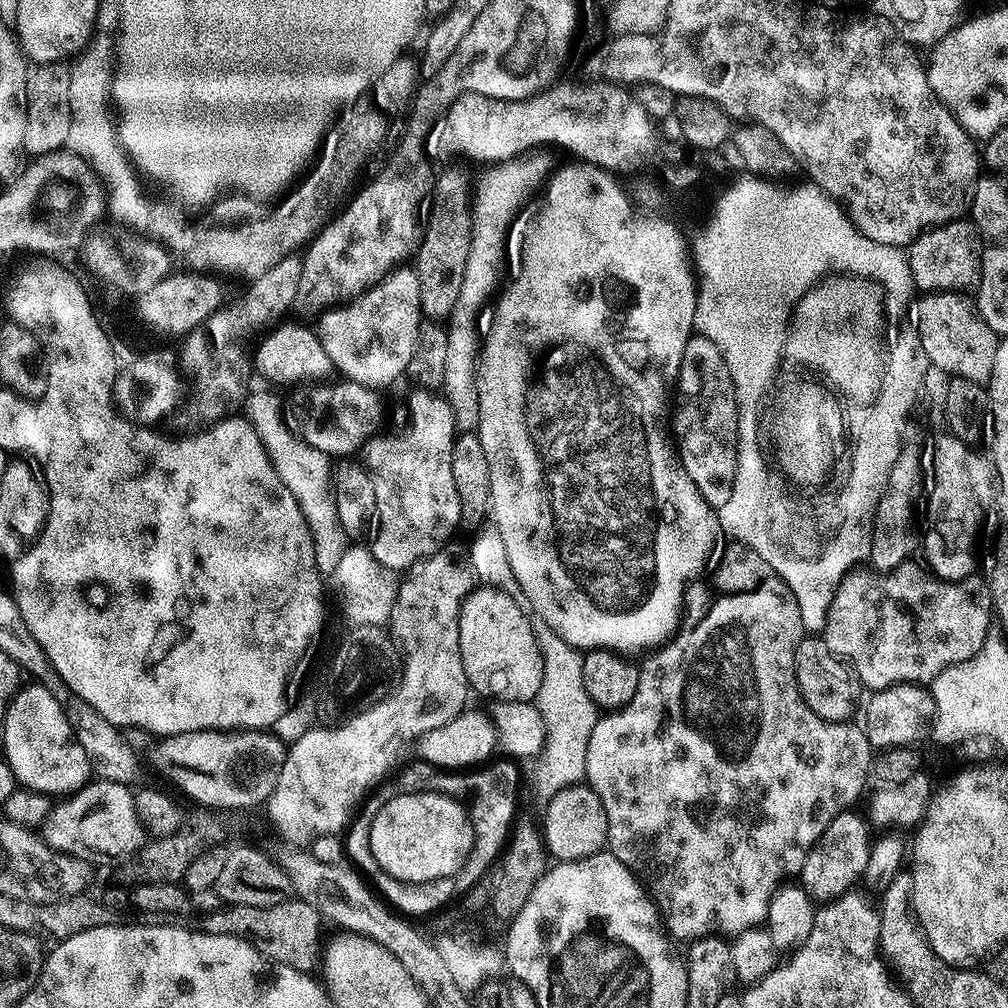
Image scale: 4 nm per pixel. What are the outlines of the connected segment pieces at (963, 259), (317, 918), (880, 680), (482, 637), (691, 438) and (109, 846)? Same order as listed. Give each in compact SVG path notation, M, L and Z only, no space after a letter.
M957 218L921 232L911 244L907 245L906 255L912 283L921 293L963 293L977 283L978 244L974 239L973 225L967 219Z
M289 898L274 906L242 906L224 904L222 908L199 917L199 931L206 934L222 934L242 938L250 946L271 960L273 964L290 966L299 972L315 973L322 964L320 924L322 917L314 904L299 898Z
M902 563L893 572L883 574L874 570L853 570L832 595L828 618L822 629L824 645L847 662L859 683L863 687L865 684L872 692L893 688L896 684L931 685L932 680L948 667L974 658L982 650L983 642L994 624L988 586L983 579L949 582L935 575L927 576L918 565L912 563Z
M480 586L468 593L460 607L460 653L462 666L466 670L468 687L473 693L493 696L499 702L532 702L542 686L542 654L534 638L529 613L523 612L514 598L491 586Z
M693 334L688 339L686 350L682 350L682 366L674 378L674 388L680 391L680 405L674 408L674 444L678 449L680 464L686 474L690 474L690 482L698 486L698 494L706 498L711 508L719 510L726 506L730 493L734 491L740 453L740 408L736 405L736 387L730 378L730 370L726 370L726 358L722 358L722 350L718 350L710 338Z
M93 779L63 799L42 825L45 842L67 856L77 856L87 864L120 864L131 861L144 847L146 833L133 789L113 780Z

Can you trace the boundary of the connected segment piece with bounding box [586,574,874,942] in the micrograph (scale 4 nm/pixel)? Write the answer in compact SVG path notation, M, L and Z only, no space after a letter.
M764 574L758 575L757 582L753 585L753 589L748 592L729 592L720 594L715 597L717 600L708 608L708 613L697 622L693 628L688 628L685 632L679 631L673 635L663 646L657 647L651 653L652 656L645 664L639 665L640 677L638 678L638 690L634 690L634 698L630 698L630 702L625 708L618 708L609 711L607 714L601 715L597 719L594 730L590 734L590 746L586 746L586 784L594 790L594 794L598 794L598 798L602 802L602 806L606 810L606 822L608 823L608 843L607 851L616 856L624 865L631 870L637 878L646 879L646 888L650 893L661 917L663 927L666 929L669 937L675 938L677 941L691 942L700 939L701 936L711 936L713 934L735 934L737 932L745 932L747 928L754 928L763 925L768 914L768 904L771 902L772 895L776 892L781 882L792 872L798 874L804 865L804 859L809 850L814 846L814 842L818 842L818 838L822 834L822 830L826 830L826 826L830 826L830 822L840 812L851 809L852 804L864 792L864 783L870 778L870 769L874 764L874 750L868 745L868 739L864 733L863 727L852 725L852 722L837 722L834 720L823 720L818 718L818 714L814 714L806 706L806 702L800 696L796 686L796 646L800 643L805 635L804 627L801 626L801 615L798 613L798 605L793 599L788 585L784 583L781 575L772 574L767 580Z

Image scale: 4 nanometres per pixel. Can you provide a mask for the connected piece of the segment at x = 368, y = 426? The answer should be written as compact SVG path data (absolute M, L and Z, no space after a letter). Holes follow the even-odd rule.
M345 378L338 380L337 384L312 382L309 388L297 387L297 392L286 403L284 420L288 429L314 446L314 450L322 450L330 458L348 458L359 453L368 443L369 436L377 431L376 426L384 410L376 397L379 395L373 389ZM323 412L332 416L320 416Z

